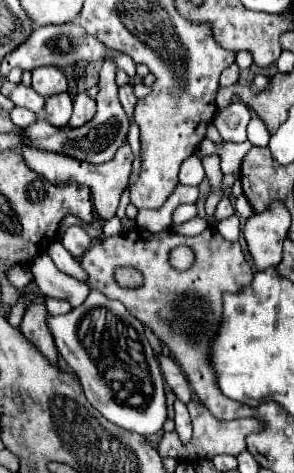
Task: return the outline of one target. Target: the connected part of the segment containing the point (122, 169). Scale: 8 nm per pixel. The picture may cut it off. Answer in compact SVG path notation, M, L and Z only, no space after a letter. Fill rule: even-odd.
M125 143L123 147L117 149L115 157L107 163L101 165L93 165L87 161L79 161L61 153L53 153L53 151L45 151L45 149L35 149L31 145L21 145L19 147L27 167L31 167L35 173L43 175L47 181L51 181L53 185L71 185L71 183L81 183L91 187L93 193L93 209L101 219L111 219L117 213L117 205L119 205L119 197L125 191L127 183L129 183L129 175L131 175L131 163L133 163L133 151L129 147L129 143Z

